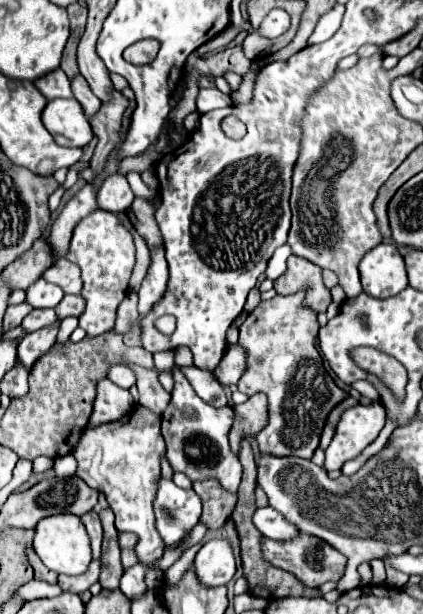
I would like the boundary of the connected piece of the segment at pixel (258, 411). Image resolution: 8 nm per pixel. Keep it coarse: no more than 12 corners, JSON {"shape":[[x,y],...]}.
{"shape":[[256,393],[234,406],[230,448],[238,456],[240,438],[256,434],[268,420],[268,401]]}

